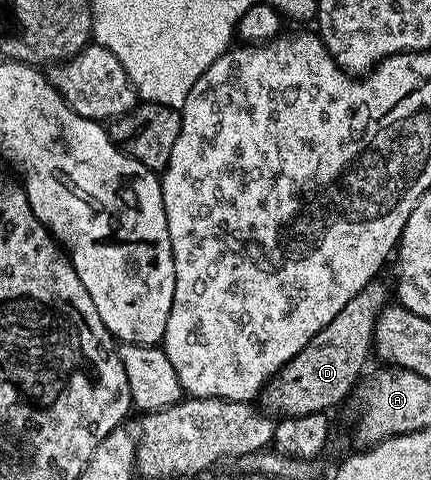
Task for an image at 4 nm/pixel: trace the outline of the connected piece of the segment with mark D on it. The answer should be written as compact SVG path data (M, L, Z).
M379 279L370 281L358 295L349 299L349 303L341 307L339 314L324 329L317 331L317 335L313 335L313 339L309 339L309 343L301 351L297 351L297 355L289 359L289 363L285 363L285 367L281 367L281 371L277 371L274 377L263 386L257 401L268 414L292 417L310 413L327 413L334 405L341 404L350 391L352 394L364 376L363 368L366 367L367 360L372 360L373 357L375 324L379 318L379 312L389 303L387 289L381 282L382 280Z

